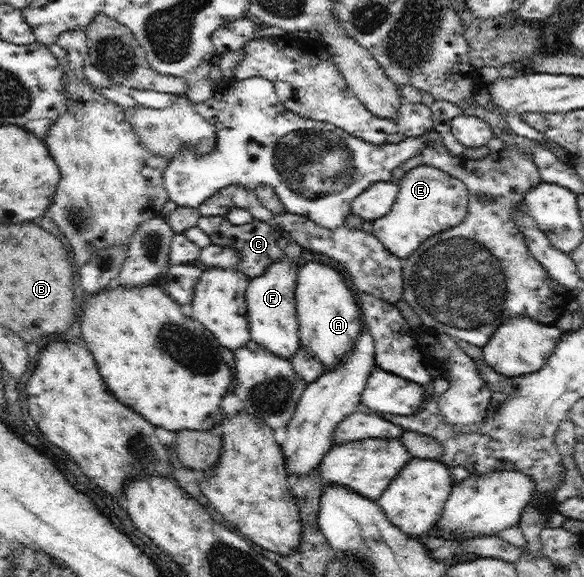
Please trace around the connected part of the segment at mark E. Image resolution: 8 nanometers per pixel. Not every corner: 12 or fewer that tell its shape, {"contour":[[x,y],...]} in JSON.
{"contour":[[431,166],[397,181],[372,233],[399,260],[458,226],[468,187]]}

